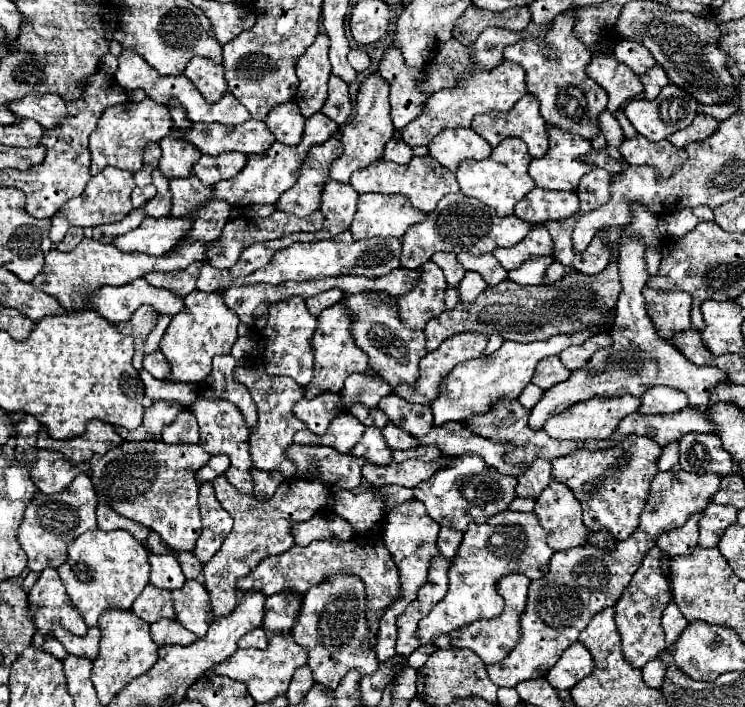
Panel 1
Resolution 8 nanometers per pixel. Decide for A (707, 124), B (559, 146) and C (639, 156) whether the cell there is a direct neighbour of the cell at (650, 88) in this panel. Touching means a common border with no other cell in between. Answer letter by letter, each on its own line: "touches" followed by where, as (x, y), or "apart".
A: apart
B: apart
C: apart

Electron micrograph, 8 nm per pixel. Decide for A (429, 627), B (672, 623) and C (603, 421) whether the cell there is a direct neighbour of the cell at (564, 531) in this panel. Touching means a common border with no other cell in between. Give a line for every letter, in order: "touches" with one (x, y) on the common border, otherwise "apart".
A: touches (539, 524)
B: apart
C: apart

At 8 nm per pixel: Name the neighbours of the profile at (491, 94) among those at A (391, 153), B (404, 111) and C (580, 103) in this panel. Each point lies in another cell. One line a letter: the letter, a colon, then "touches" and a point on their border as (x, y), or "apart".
A: touches (407, 143)
B: touches (418, 116)
C: touches (524, 71)

